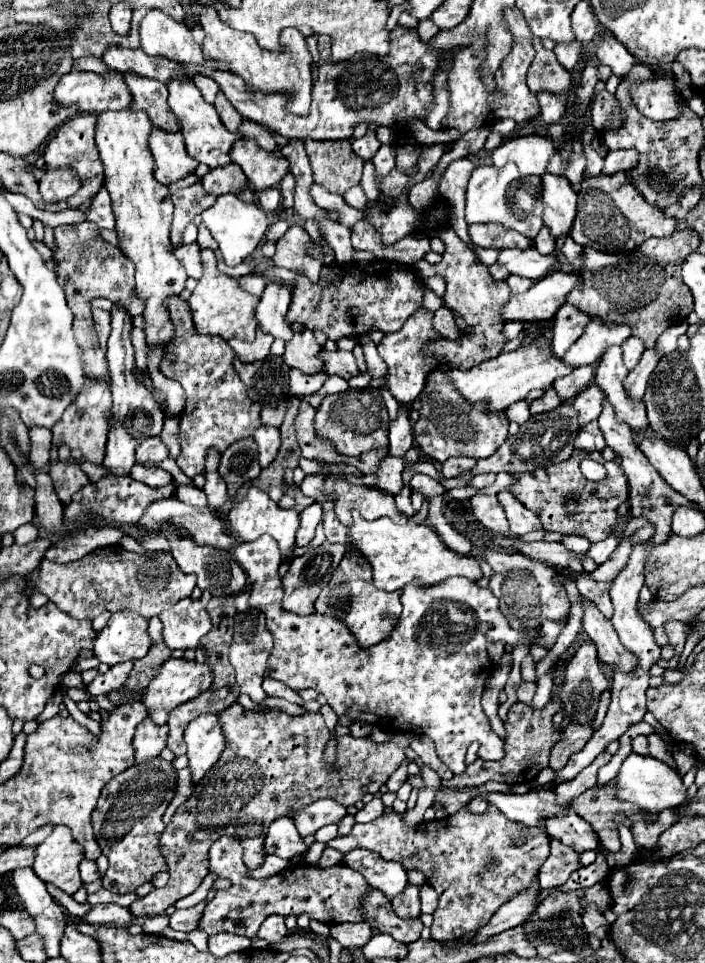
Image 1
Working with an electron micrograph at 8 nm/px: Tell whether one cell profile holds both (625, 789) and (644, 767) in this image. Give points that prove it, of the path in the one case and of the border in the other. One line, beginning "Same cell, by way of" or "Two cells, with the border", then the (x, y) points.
Same cell, by way of (637, 780)

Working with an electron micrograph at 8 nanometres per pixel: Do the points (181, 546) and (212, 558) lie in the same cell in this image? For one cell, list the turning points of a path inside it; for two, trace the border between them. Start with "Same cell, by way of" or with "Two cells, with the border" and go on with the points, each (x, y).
Same cell, by way of (197, 554)

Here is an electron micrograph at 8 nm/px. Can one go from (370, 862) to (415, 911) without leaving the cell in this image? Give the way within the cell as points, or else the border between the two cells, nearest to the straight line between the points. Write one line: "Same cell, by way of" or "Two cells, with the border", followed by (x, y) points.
Two cells, with the border (391, 902), (393, 899), (396, 899), (407, 888), (408, 884)

